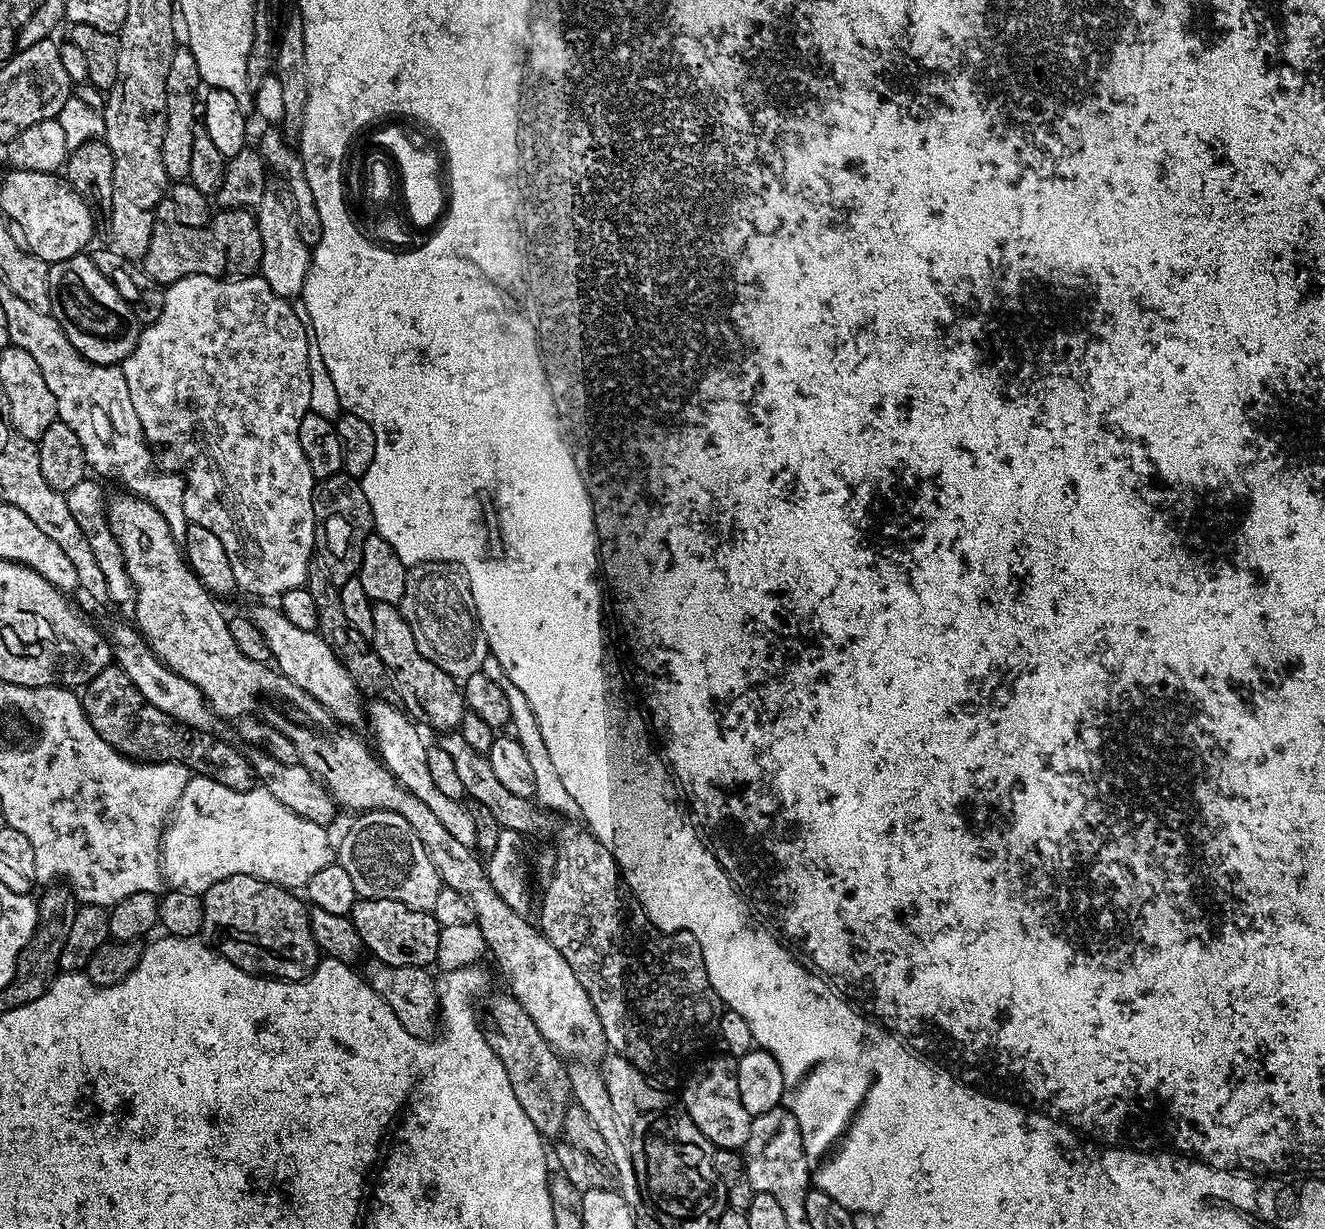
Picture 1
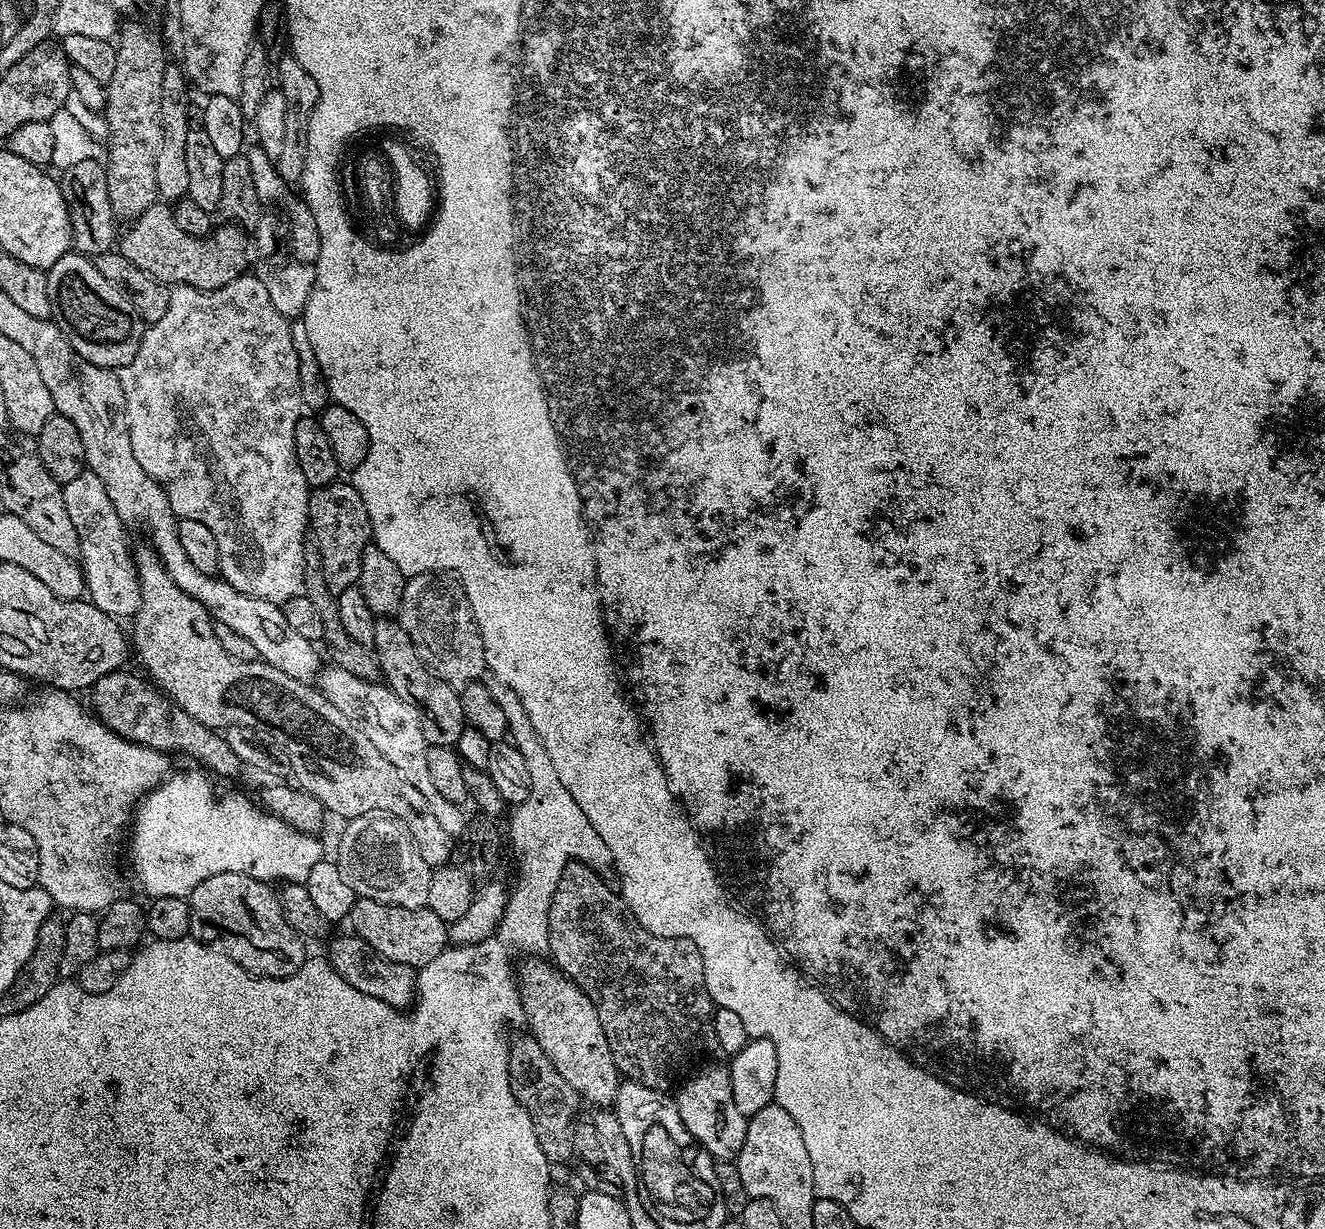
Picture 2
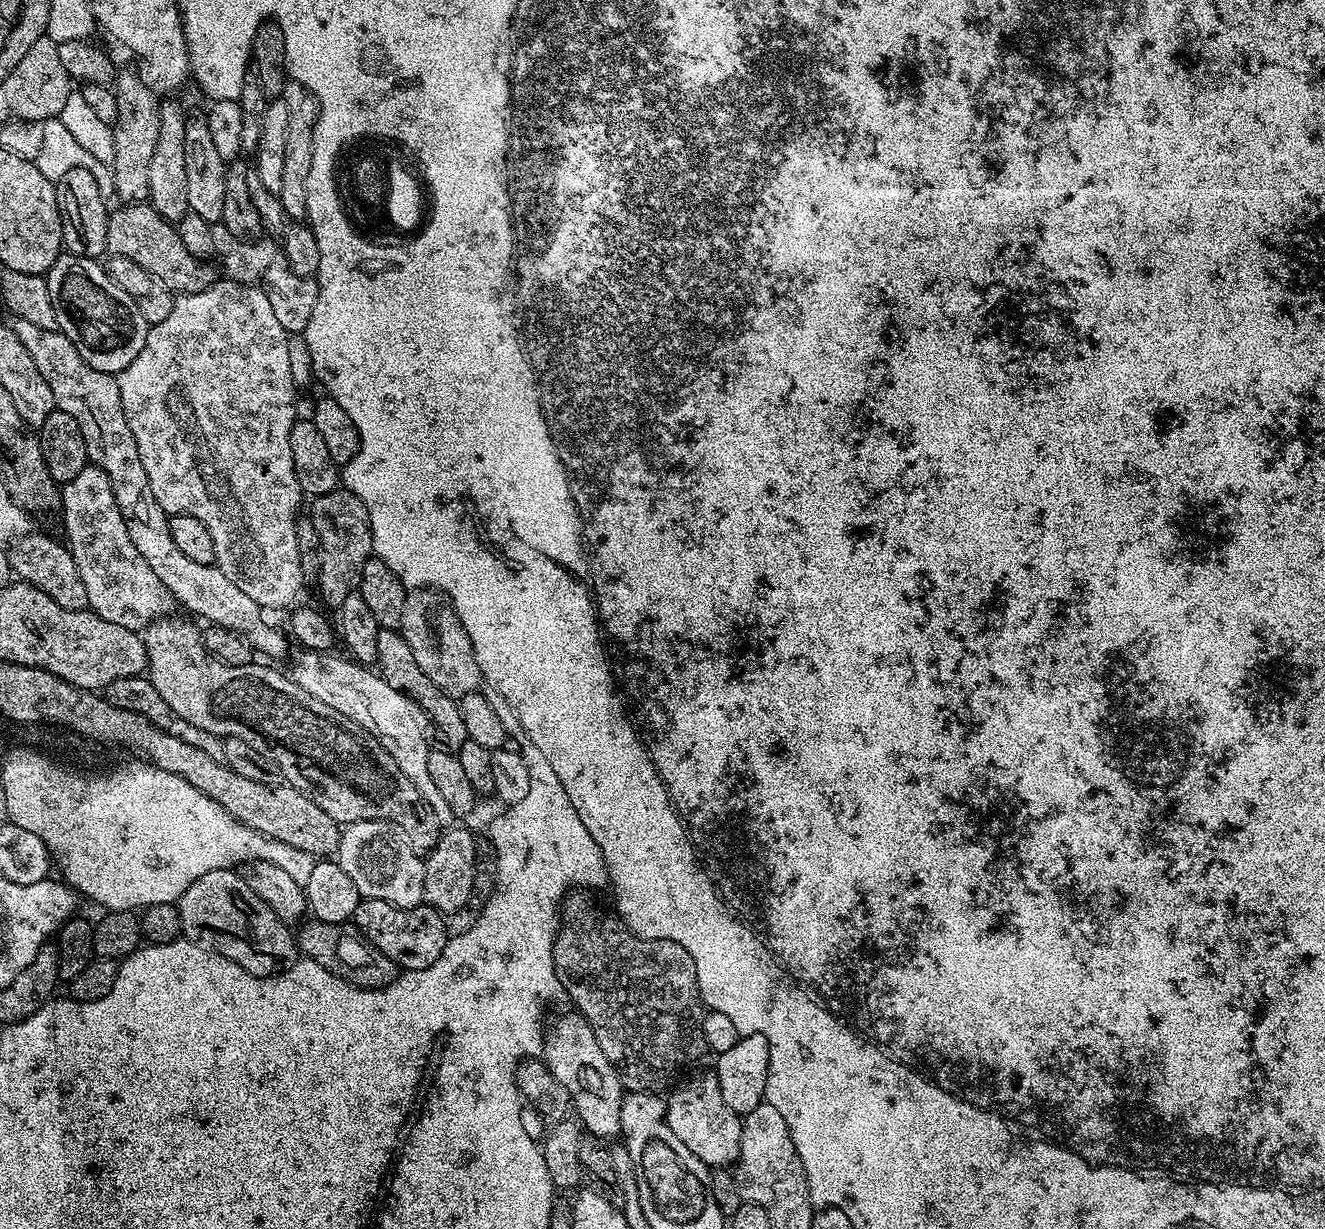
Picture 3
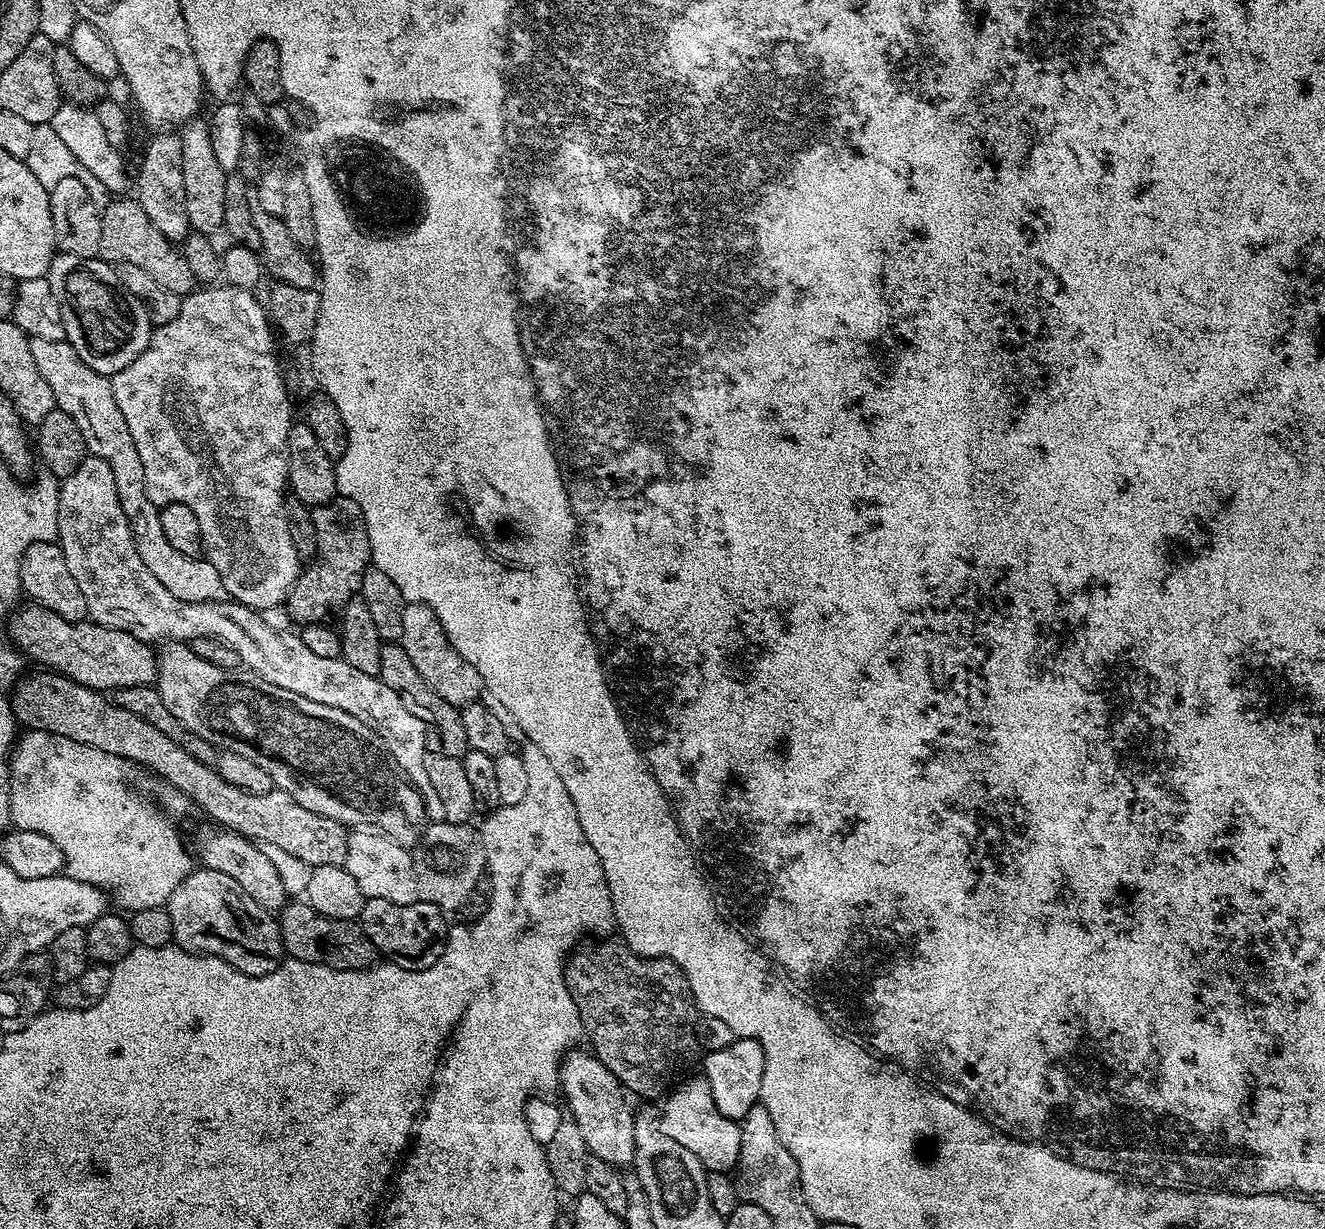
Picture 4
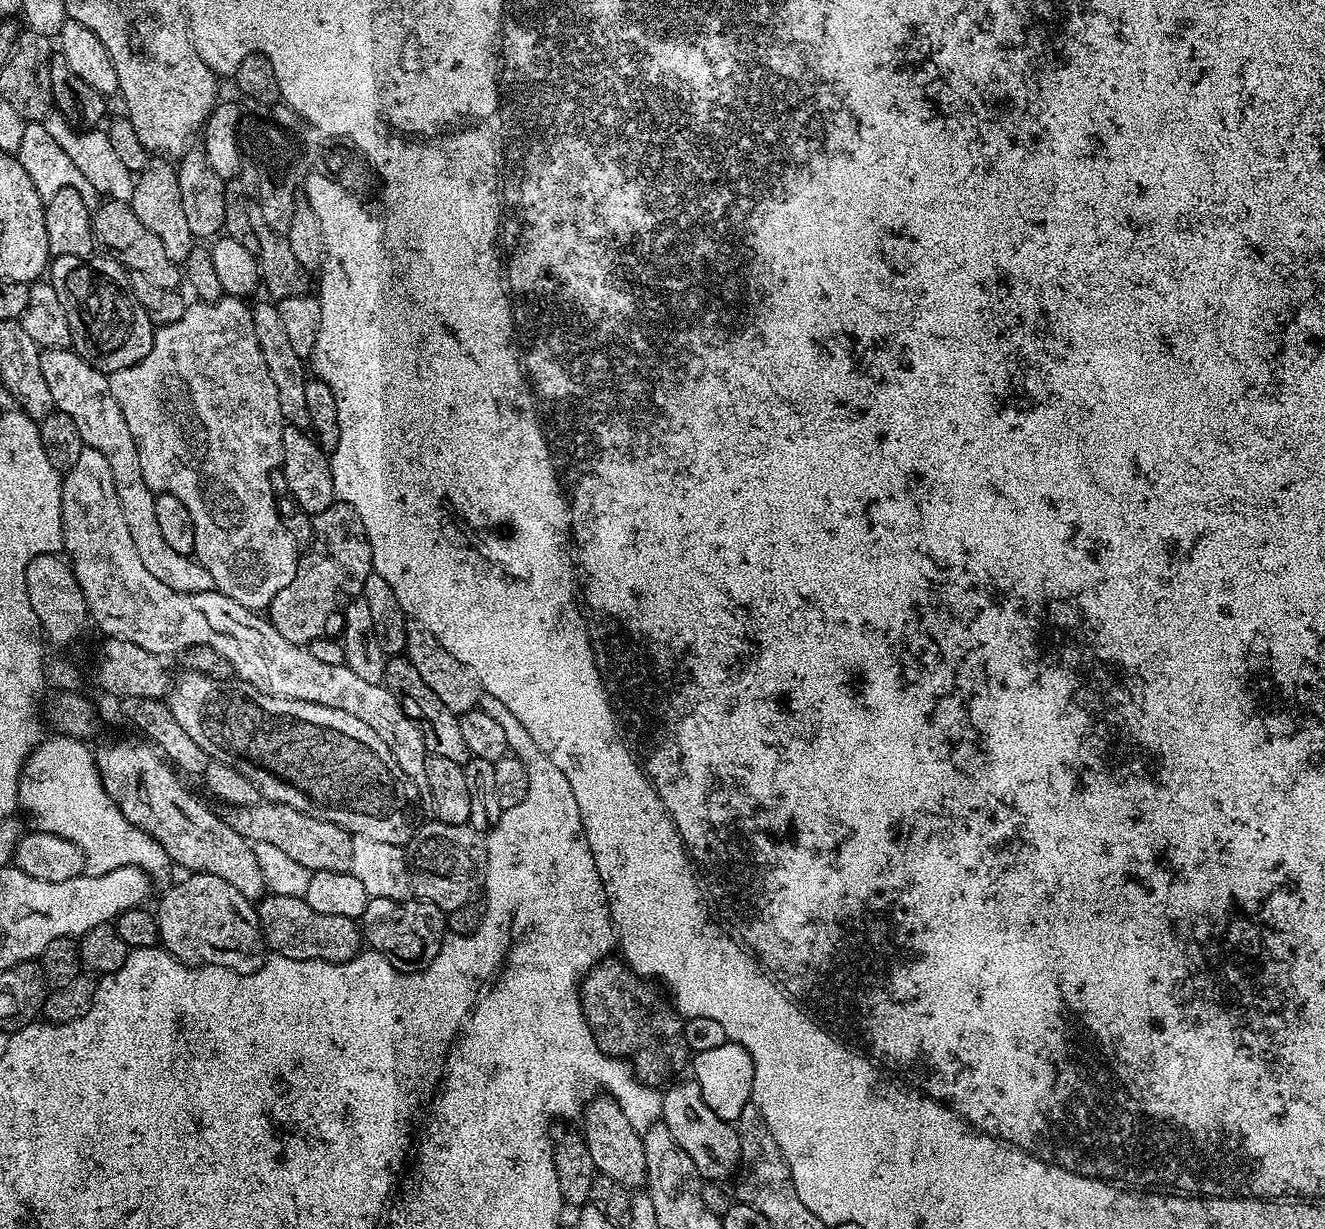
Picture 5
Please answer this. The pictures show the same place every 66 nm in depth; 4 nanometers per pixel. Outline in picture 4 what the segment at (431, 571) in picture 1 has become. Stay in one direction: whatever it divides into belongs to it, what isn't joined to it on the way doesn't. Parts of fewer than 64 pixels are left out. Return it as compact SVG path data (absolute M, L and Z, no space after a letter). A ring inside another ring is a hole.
M405 603L402 614L402 638L399 643L403 644L406 654L410 654L410 662L422 678L438 694L438 698L446 698L456 708L465 708L467 704L475 704L481 699L485 691L482 678L474 666L470 666L460 657L458 650L446 638L438 618L422 604Z

